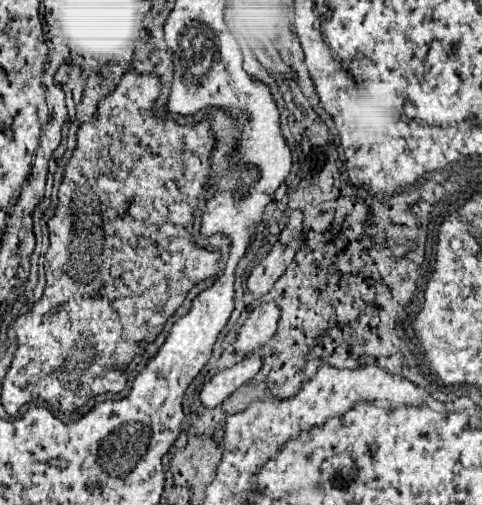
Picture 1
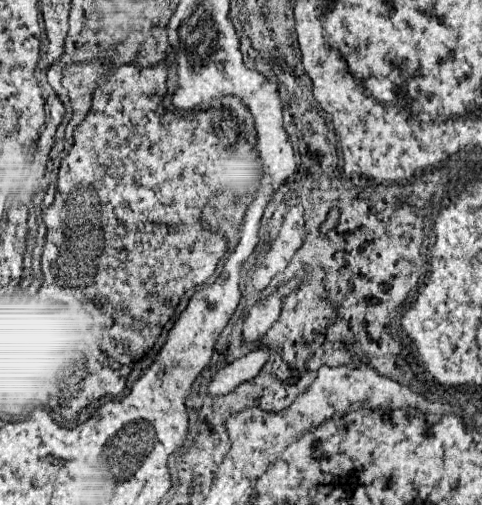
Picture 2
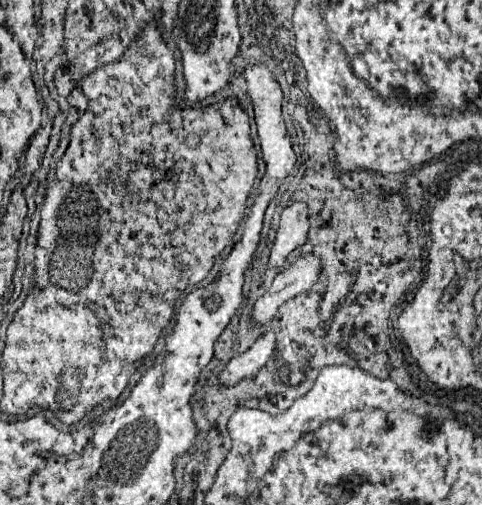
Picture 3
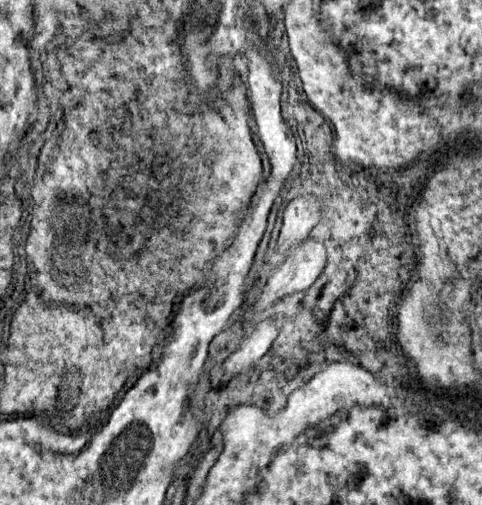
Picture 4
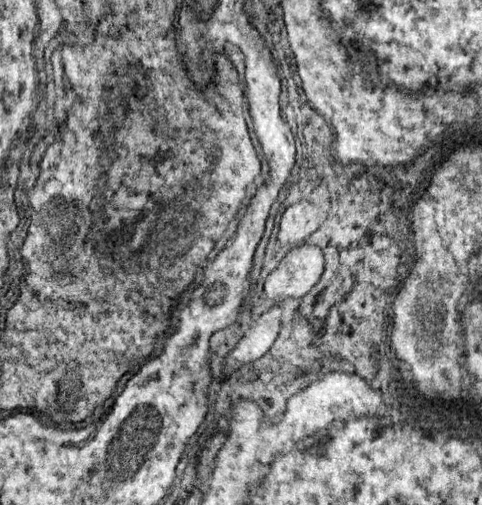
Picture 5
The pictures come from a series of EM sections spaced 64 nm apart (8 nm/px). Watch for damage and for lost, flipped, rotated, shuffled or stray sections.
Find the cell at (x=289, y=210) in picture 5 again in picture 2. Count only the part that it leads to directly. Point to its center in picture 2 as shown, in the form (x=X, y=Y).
(x=291, y=237)

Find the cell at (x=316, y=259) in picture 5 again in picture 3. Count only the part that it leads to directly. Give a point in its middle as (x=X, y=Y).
(x=303, y=274)

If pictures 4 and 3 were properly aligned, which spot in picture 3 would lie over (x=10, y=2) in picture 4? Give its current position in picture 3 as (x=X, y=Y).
(x=11, y=14)

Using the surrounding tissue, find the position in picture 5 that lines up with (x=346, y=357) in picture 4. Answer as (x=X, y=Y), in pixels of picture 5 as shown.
(x=341, y=365)

